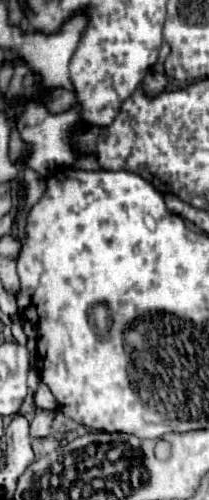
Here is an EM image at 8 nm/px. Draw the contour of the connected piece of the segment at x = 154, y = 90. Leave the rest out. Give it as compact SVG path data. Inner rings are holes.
M149 72L149 74L145 76L145 80L143 80L141 86L143 86L143 92L153 98L153 96L159 96L159 94L165 90L167 78L165 78L164 73Z

